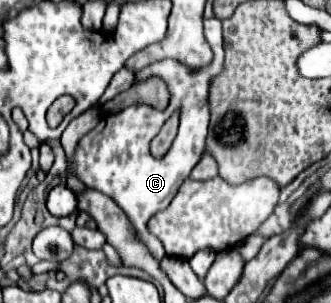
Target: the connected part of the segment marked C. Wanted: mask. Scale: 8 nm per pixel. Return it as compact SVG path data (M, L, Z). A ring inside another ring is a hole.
M217 18L204 20L204 36L209 46L215 52L213 64L209 68L203 68L197 72L197 76L191 76L189 68L181 68L176 61L165 59L165 62L150 64L137 72L135 84L143 82L147 78L161 78L169 90L169 104L165 110L155 110L147 104L133 104L121 110L119 114L107 114L101 118L101 122L79 140L77 152L73 162L69 164L75 176L87 186L95 188L109 198L113 198L119 208L129 216L131 224L137 228L141 240L149 246L151 254L161 260L165 258L165 250L159 238L155 238L147 230L147 220L169 206L169 202L175 198L179 186L189 178L193 166L201 160L205 152L205 138L209 128L209 84L215 76L223 70L223 38L221 38L221 22ZM181 108L181 120L179 120L179 132L173 140L173 146L169 148L169 154L165 154L161 160L153 158L149 152L149 142L157 136L165 120Z

